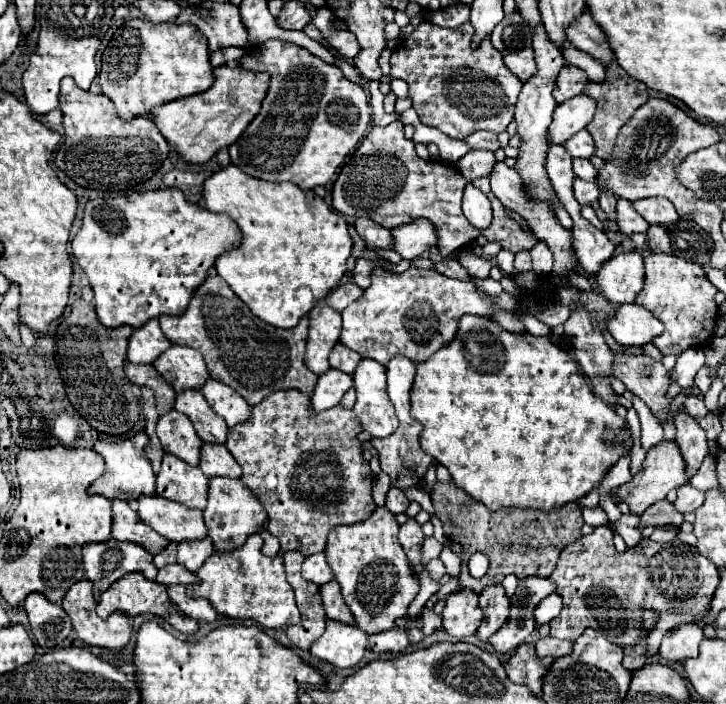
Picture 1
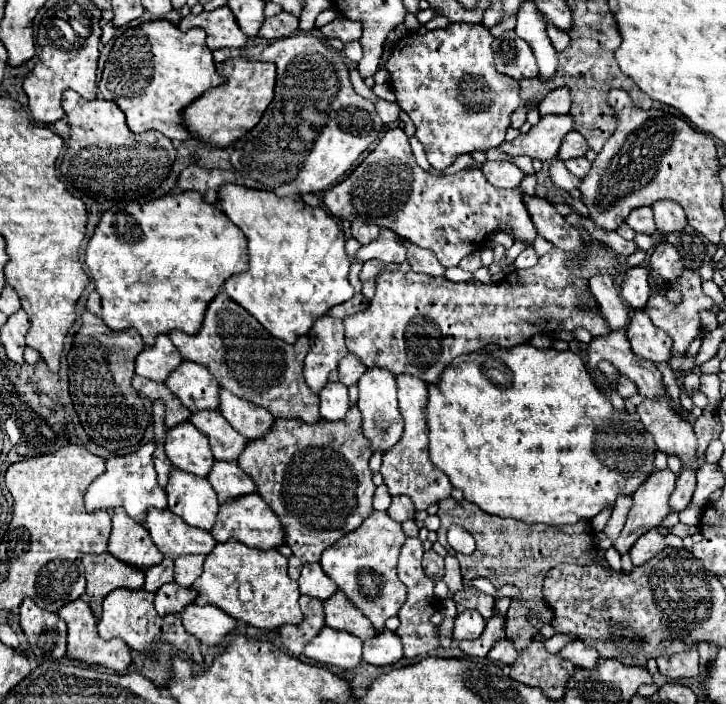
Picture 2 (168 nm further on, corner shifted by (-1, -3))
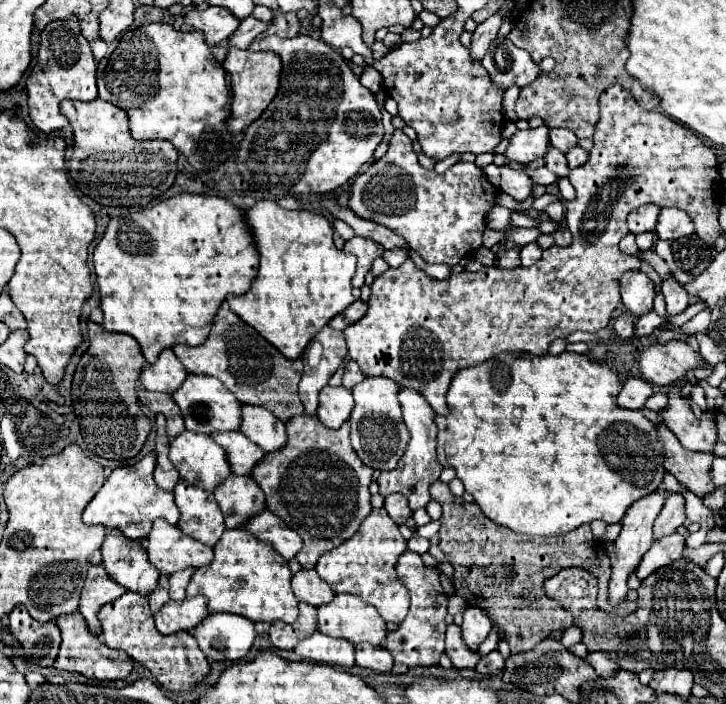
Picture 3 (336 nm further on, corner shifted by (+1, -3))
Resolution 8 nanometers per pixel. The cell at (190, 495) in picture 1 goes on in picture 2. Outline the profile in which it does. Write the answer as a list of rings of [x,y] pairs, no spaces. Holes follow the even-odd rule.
[[[173,467],[165,491],[169,495],[171,513],[179,515],[187,525],[199,527],[203,531],[213,529],[219,501],[207,479]]]

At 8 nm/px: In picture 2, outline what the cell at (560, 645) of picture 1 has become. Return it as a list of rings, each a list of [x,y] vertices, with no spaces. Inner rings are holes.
[[[573,641],[569,645],[563,647],[563,651],[559,653],[563,659],[575,663],[577,667],[583,667],[583,669],[593,669],[599,661],[599,653],[593,649],[593,647],[587,647],[583,641]]]

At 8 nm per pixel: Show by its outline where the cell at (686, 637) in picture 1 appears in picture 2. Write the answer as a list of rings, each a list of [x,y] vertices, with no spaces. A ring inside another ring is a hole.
[[[691,647],[679,655],[673,655],[673,657],[659,657],[657,665],[659,665],[659,673],[671,681],[695,677],[695,675],[699,675],[697,647]]]

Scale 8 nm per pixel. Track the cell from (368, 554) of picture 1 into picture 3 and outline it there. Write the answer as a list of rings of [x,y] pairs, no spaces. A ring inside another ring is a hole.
[[[373,509],[349,541],[319,557],[315,571],[329,583],[333,593],[357,595],[363,603],[373,605],[385,621],[401,623],[409,611],[409,595],[395,575],[395,563],[405,549],[407,541],[393,519],[385,513],[385,509]]]

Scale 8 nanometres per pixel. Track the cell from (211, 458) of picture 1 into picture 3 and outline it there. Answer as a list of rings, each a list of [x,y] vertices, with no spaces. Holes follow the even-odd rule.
[[[231,473],[221,485],[217,485],[213,495],[223,511],[225,525],[229,529],[243,525],[245,519],[265,509],[265,497],[251,477]]]

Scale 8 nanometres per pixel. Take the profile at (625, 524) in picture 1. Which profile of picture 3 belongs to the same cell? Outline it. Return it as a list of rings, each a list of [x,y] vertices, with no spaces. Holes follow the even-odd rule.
[[[671,533],[667,537],[655,539],[649,551],[643,555],[639,567],[635,569],[639,579],[645,579],[647,573],[653,573],[653,569],[659,569],[661,565],[669,565],[675,559],[683,557],[683,545],[685,539],[679,533]]]

